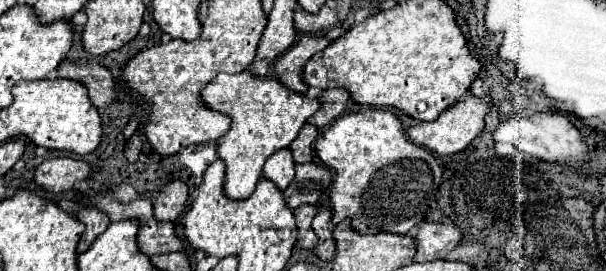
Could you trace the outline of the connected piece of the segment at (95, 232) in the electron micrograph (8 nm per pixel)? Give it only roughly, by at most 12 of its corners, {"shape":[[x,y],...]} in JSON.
{"shape":[[96,208],[76,214],[86,232],[76,252],[82,254],[108,228],[110,218]]}

